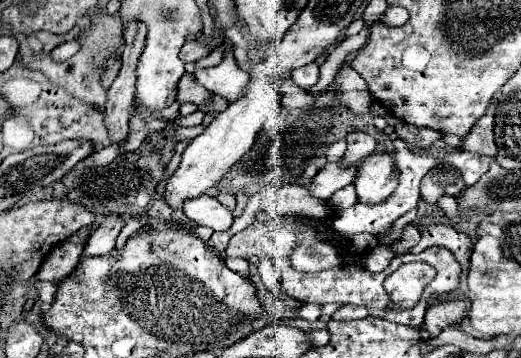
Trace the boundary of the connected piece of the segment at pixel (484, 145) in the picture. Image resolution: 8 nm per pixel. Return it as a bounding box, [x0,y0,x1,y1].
[462,103,496,157]

